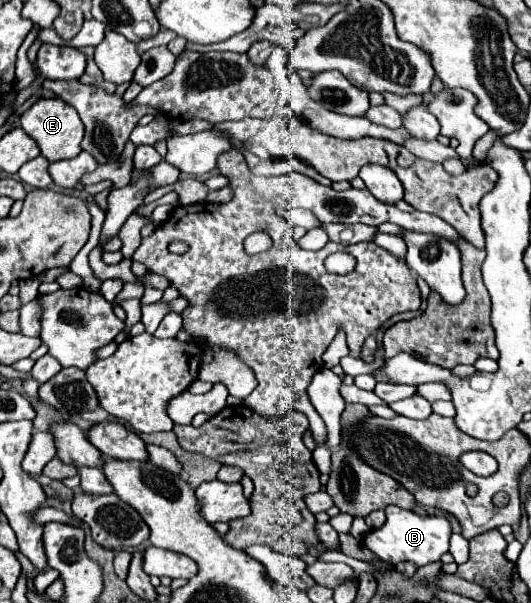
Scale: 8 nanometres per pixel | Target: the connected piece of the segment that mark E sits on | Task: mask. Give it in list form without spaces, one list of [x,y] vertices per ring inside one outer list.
[[[37,99],[19,119],[19,127],[31,135],[41,149],[41,155],[47,161],[59,161],[59,159],[71,159],[81,153],[81,139],[83,139],[83,123],[77,115],[77,111],[61,101],[61,99]]]

